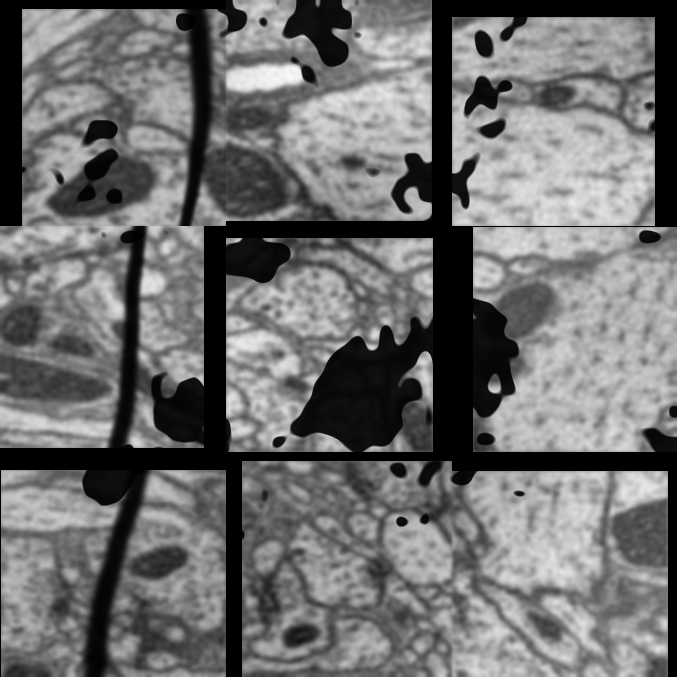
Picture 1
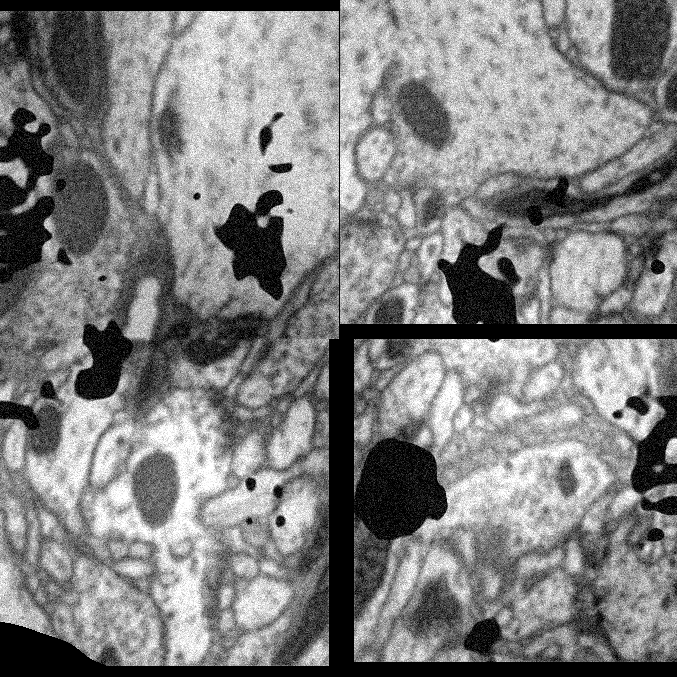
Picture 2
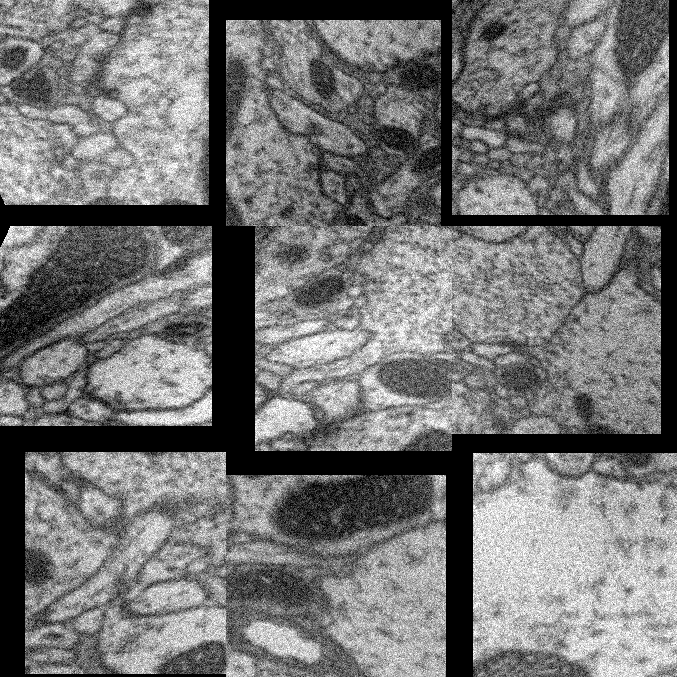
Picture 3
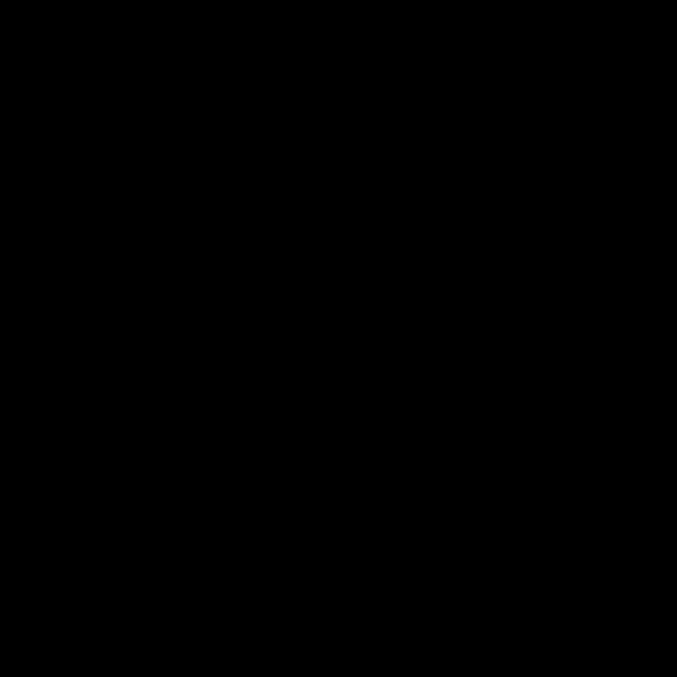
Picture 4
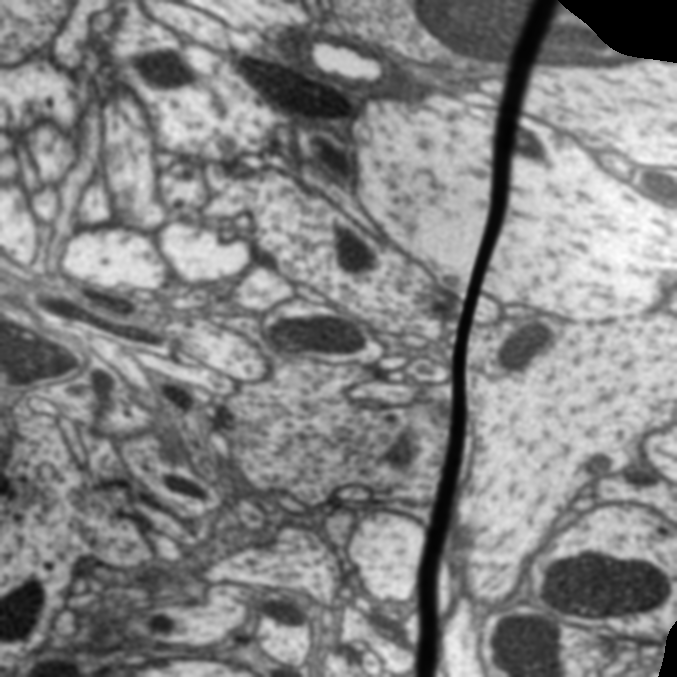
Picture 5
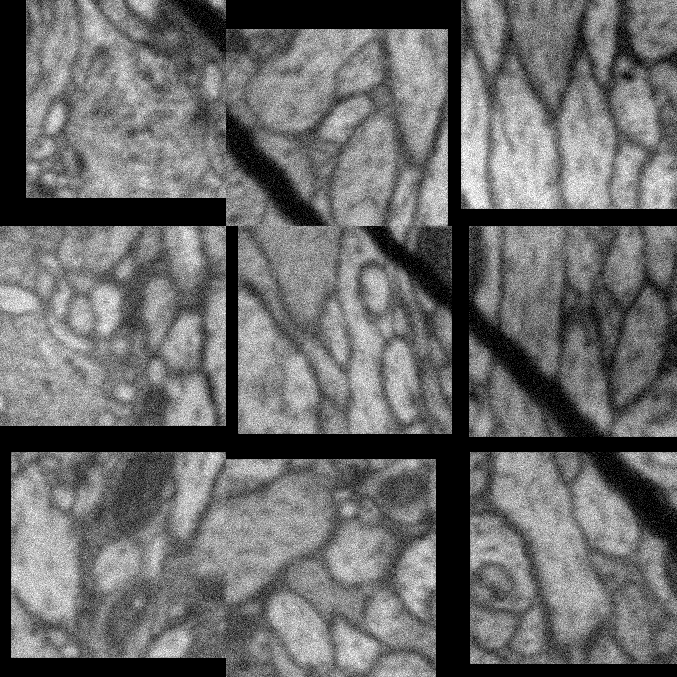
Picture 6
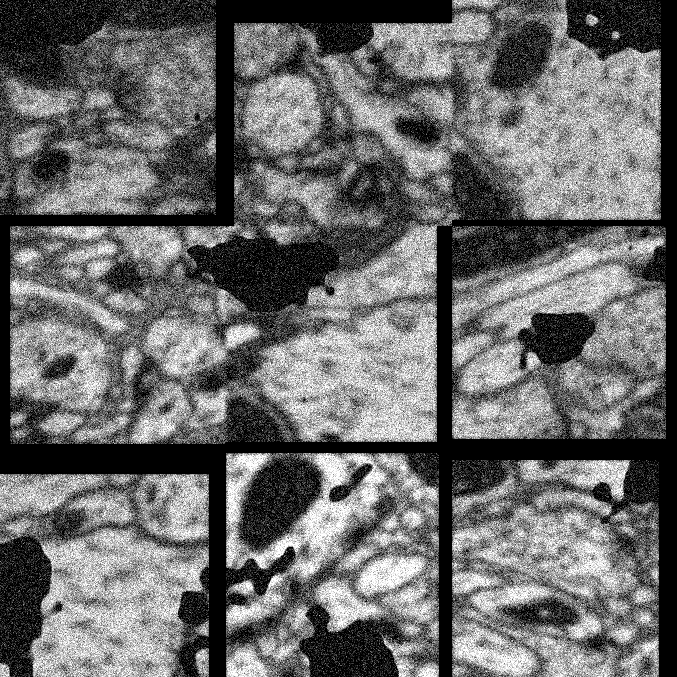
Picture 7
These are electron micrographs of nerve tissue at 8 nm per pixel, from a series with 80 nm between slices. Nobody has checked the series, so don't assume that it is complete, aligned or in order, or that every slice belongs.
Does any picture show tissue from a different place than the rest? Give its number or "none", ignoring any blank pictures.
6

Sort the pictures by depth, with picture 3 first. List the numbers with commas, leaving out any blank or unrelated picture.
3, 5, 2, 7, 1

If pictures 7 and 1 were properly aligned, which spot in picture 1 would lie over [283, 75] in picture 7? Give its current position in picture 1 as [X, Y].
[416, 512]

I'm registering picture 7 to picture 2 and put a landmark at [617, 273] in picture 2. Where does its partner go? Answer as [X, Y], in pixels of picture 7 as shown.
[286, 147]

